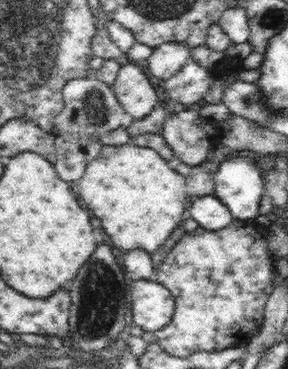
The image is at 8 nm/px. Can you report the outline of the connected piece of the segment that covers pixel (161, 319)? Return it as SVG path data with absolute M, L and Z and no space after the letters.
M154 280L132 282L132 318L134 325L144 331L156 332L172 320L174 295Z

